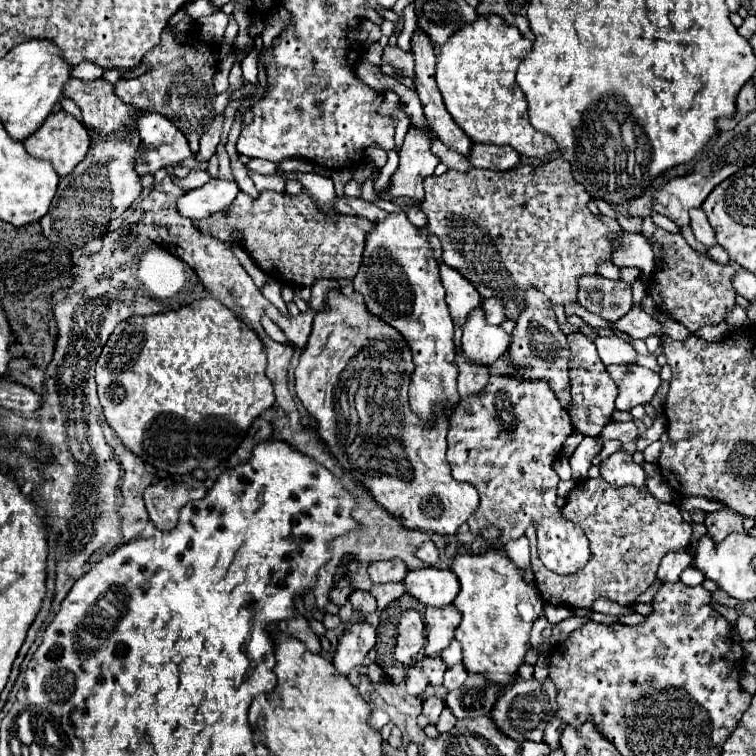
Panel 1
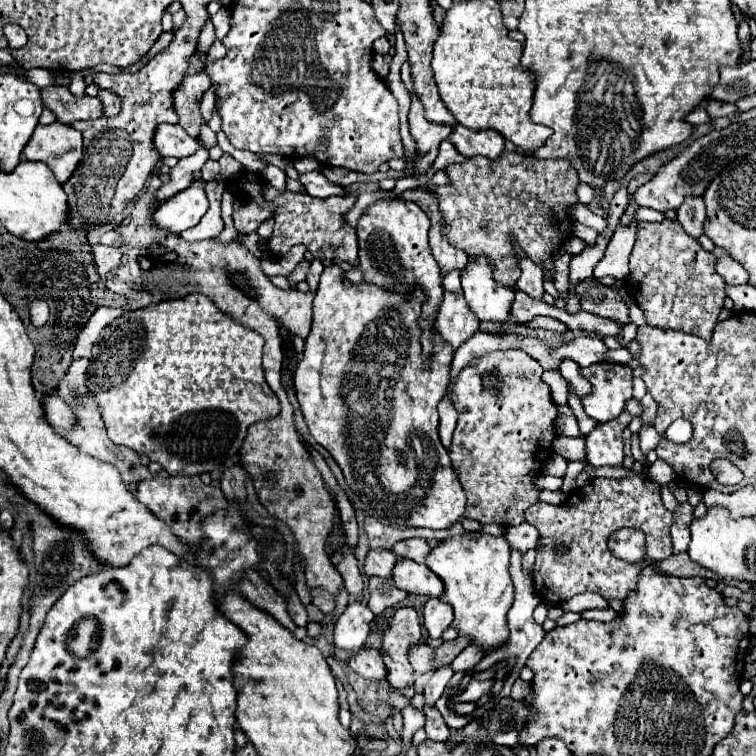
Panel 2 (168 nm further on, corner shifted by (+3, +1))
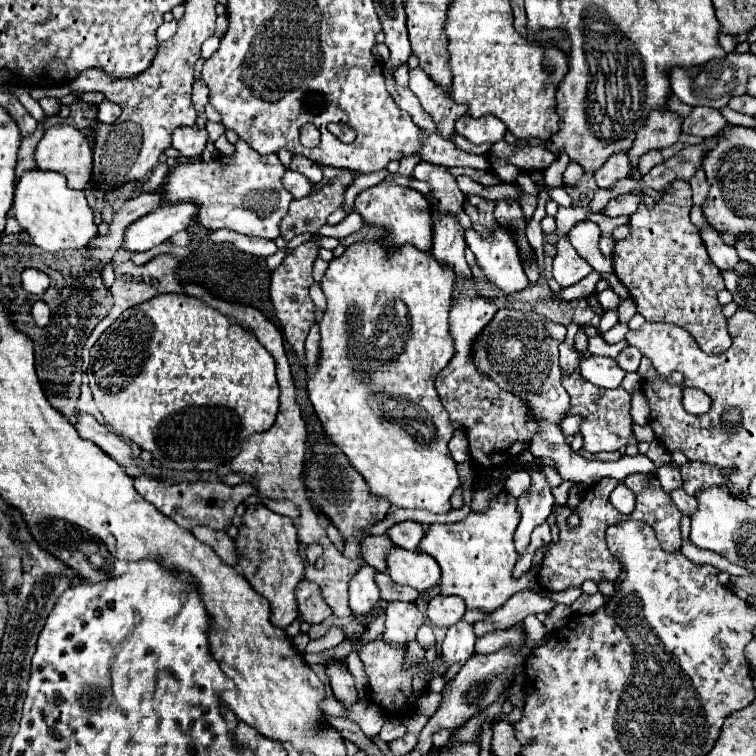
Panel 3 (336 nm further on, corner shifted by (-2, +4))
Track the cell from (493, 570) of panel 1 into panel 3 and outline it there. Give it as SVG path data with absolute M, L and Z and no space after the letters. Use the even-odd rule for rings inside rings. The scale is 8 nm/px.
M501 494L499 498L493 498L489 504L489 510L483 514L469 514L465 520L455 522L455 524L431 524L431 528L427 530L425 538L419 544L419 552L429 554L435 558L435 562L441 568L441 594L443 596L459 596L465 600L467 610L481 610L481 612L495 612L497 608L501 608L515 592L523 592L529 590L537 584L537 573L529 570L527 574L515 578L513 576L513 568L517 562L517 552L513 548L513 532L519 524L519 516L517 516L517 500L511 494Z

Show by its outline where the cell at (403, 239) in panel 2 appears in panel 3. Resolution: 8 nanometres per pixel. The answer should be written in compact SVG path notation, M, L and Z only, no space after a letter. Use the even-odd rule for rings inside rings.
M381 182L381 184L361 192L355 198L353 210L357 214L361 214L365 224L385 230L381 242L389 248L389 252L393 248L399 248L399 246L405 246L405 244L411 244L411 246L415 246L423 252L431 250L431 220L433 220L433 214L431 214L429 200L423 194L419 194L417 190L407 188L407 186L399 186L399 184L393 184L393 182Z

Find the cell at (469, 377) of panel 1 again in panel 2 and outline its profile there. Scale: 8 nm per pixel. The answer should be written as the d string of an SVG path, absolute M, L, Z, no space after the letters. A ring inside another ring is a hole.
M444 291L442 303L438 305L438 315L434 327L440 331L440 335L458 349L462 343L466 343L476 331L478 331L478 317L472 313L470 305L462 295Z

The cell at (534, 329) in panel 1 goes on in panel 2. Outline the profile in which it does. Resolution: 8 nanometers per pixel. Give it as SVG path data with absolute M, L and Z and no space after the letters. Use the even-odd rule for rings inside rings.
M514 245L514 255L518 259L518 267L522 271L520 279L516 281L516 287L520 291L526 291L528 295L534 295L536 299L542 297L544 293L544 287L542 287L542 269L530 259L526 257L526 253L520 249L520 245Z

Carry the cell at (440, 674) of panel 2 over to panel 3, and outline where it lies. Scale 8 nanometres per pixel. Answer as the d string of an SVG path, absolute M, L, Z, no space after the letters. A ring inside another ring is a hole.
M457 622L447 630L447 636L441 644L441 658L445 668L449 670L453 664L465 664L473 656L477 636L473 634L471 624Z

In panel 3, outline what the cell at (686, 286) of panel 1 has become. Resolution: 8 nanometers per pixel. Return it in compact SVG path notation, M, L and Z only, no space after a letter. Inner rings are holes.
M673 182L673 186L675 186L675 192L661 192L661 202L657 202L655 208L647 208L645 204L641 204L639 210L631 214L631 220L629 220L631 234L625 240L615 244L615 252L613 252L615 274L629 288L629 294L633 302L637 304L637 312L647 322L677 324L691 332L691 336L703 348L703 352L721 354L731 346L731 338L727 332L727 320L717 300L717 294L725 288L723 276L719 268L711 264L711 258L707 256L701 234L689 220L689 212L691 212L689 182Z

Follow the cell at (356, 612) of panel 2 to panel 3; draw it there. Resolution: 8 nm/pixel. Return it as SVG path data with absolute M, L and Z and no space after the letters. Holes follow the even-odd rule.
M363 564L349 584L349 606L355 618L367 616L379 604L379 588L373 580L375 574L375 568Z

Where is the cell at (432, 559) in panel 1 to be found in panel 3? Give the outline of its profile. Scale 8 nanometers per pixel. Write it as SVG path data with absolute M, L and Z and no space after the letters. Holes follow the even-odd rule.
M407 520L407 522L399 522L399 524L391 526L387 530L387 536L393 540L395 546L405 548L405 550L411 550L411 552L417 552L419 542L425 536L425 530L423 530L421 524Z

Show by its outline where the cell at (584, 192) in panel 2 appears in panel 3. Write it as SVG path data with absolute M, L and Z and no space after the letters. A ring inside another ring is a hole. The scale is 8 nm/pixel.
M571 162L571 164L567 166L565 174L563 174L563 182L565 182L565 184L575 184L575 182L581 180L581 176L583 176L583 168L581 168L577 162Z

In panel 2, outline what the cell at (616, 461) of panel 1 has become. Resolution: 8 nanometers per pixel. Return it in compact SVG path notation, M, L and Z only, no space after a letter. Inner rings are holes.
M622 413L616 419L606 423L598 423L586 435L586 461L592 467L622 467L624 459L624 443L622 431L630 423L630 413Z

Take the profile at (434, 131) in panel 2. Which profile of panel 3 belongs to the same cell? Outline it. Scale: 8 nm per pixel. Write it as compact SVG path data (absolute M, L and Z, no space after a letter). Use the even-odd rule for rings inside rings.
M421 68L409 70L409 90L419 98L423 110L433 118L437 126L437 134L443 138L451 138L455 130L455 120L459 116L467 114L465 106L459 106L453 102L449 94L445 94L437 84L431 80L425 80L425 74Z

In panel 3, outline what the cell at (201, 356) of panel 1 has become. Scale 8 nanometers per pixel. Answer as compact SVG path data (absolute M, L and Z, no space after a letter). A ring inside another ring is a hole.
M157 294L155 298L137 304L129 310L125 310L95 342L91 348L91 364L89 364L89 386L95 398L97 408L101 410L105 424L115 428L123 438L135 442L141 450L149 450L153 458L157 458L165 468L169 470L197 470L197 472L209 472L217 466L231 462L243 444L243 440L255 432L263 432L271 428L275 422L277 410L279 410L279 386L275 380L275 360L271 354L259 344L255 334L239 324L231 324L227 316L223 316L219 310L211 308L209 304L203 304L203 300L189 296L189 294Z

